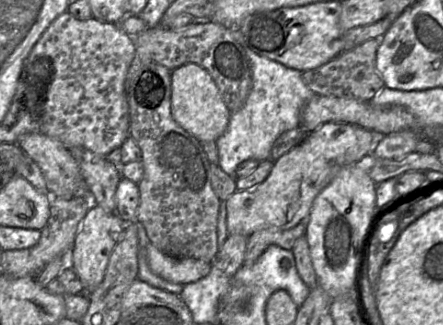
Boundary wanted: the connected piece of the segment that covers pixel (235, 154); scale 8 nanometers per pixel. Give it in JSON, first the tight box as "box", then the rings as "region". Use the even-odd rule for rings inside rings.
{"box":[217,48,315,176],"region":[[[246,48],[253,70],[253,88],[242,109],[231,112],[226,131],[217,139],[219,152],[218,166],[229,176],[234,176],[236,168],[243,161],[271,158],[272,147],[284,132],[301,124],[304,106],[315,95],[303,81],[301,71],[288,68],[281,63],[260,56]]]}

